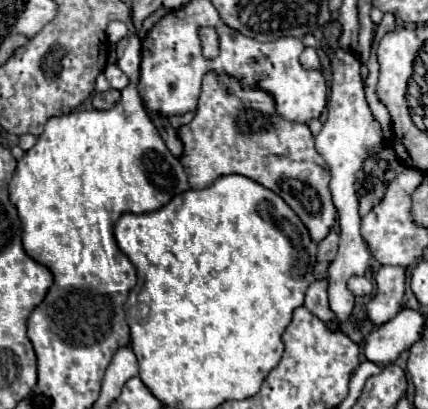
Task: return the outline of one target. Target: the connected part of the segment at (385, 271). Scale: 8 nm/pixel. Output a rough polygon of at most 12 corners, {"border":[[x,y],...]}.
{"border":[[380,267],[368,317],[376,327],[398,313],[404,267]]}

